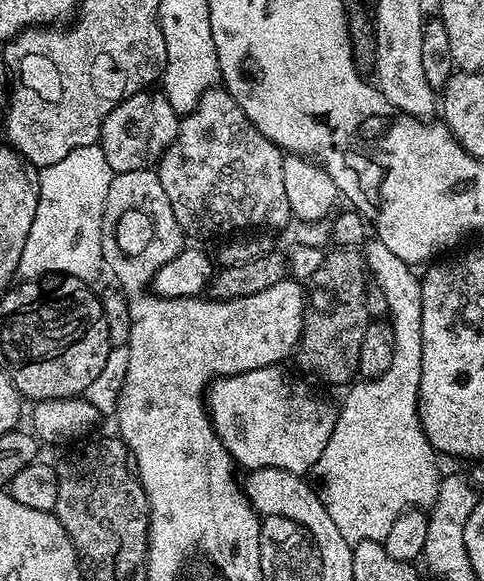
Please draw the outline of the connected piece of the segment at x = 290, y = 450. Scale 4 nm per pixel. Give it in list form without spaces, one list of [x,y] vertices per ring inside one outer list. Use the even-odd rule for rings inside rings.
[[[278,365],[261,367],[214,380],[208,388],[208,414],[214,432],[239,468],[271,467],[305,476],[313,472],[316,461],[320,461],[320,453],[324,453],[324,445],[328,445],[328,437],[332,437],[338,412],[335,404],[325,403],[320,396],[313,395],[300,380],[285,375],[282,369]]]

